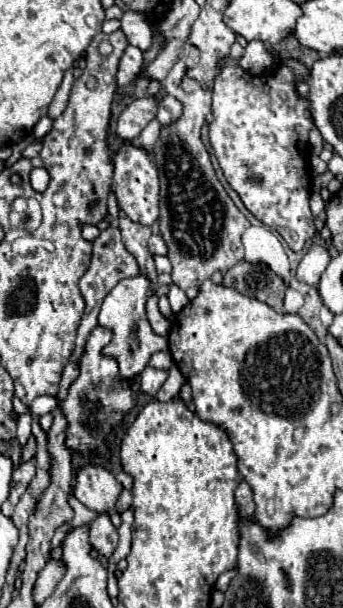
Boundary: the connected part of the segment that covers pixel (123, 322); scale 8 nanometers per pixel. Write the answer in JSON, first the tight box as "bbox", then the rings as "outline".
{"bbox":[99,275,169,379],"outline":[[[143,275],[123,279],[103,299],[103,305],[99,311],[99,325],[113,331],[113,339],[103,349],[103,353],[113,355],[119,361],[119,375],[125,379],[137,377],[147,367],[147,361],[153,353],[165,351],[169,347],[169,341],[157,333],[153,333],[153,329],[147,323],[147,317],[145,317],[147,297],[149,297],[149,279],[145,279]]]}

